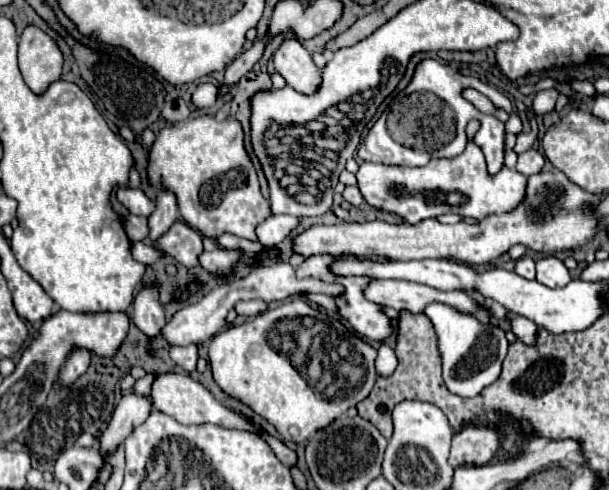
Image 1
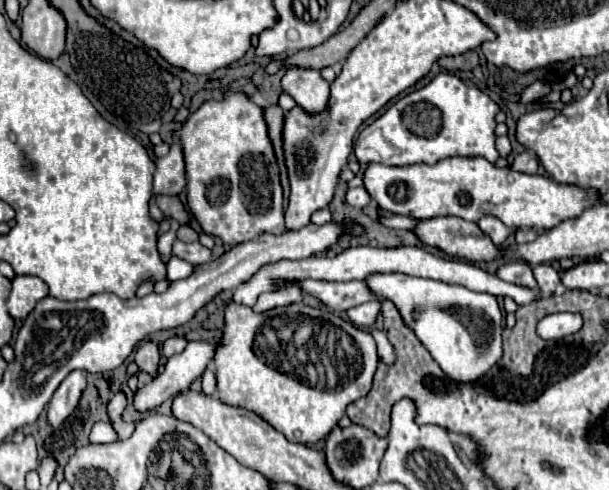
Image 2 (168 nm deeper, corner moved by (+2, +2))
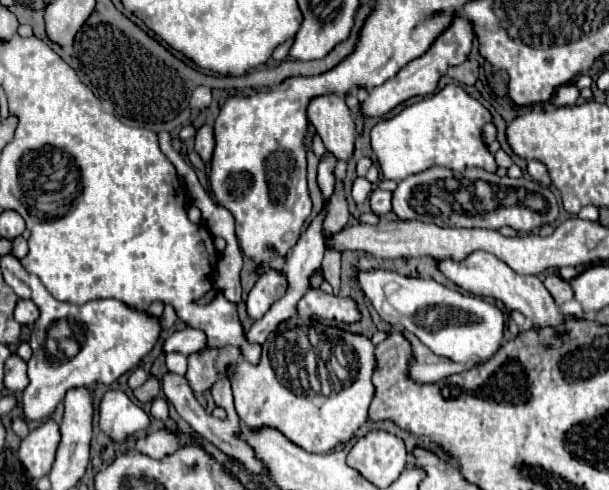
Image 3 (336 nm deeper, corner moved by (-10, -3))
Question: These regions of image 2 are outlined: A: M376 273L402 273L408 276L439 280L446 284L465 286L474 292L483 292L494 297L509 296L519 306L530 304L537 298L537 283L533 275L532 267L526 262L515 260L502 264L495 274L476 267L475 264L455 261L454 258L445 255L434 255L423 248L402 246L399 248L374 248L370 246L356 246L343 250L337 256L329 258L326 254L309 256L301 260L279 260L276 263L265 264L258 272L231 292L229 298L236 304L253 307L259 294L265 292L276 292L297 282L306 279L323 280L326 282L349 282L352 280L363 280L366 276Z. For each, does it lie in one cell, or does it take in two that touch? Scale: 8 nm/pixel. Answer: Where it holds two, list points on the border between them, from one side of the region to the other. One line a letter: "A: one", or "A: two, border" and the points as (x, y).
A: two, border (495, 275), (505, 281), (536, 289)

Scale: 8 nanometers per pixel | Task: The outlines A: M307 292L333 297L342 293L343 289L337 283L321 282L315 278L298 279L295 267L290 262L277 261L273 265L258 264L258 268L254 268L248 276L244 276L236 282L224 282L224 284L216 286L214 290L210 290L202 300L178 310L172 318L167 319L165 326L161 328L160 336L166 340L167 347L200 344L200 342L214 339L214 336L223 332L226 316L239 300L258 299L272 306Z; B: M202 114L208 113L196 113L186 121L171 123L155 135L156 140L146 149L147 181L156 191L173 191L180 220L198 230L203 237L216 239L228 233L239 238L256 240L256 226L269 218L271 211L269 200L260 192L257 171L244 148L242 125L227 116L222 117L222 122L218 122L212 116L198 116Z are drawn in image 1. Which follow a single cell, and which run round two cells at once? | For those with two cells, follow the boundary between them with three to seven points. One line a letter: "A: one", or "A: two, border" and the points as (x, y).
A: one
B: one

